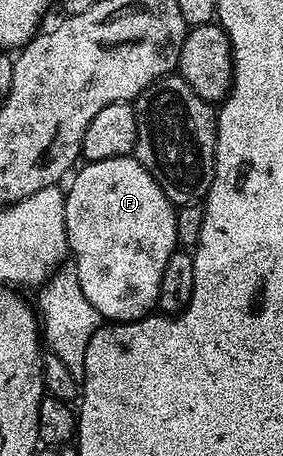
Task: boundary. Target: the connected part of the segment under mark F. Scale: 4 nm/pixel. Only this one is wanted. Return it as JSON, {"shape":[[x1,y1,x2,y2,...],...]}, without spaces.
{"shape":[[132,155,107,158,106,160,90,160,82,163,76,169,76,172,72,179,68,181,68,184,70,183,69,188,67,187,65,192,65,229,69,239,71,262,79,270,79,286,83,286,83,295,87,297,87,302,91,302,91,306,95,306,95,310,106,321,124,322,126,320,142,320,142,318,150,315,157,308,159,282,163,282,163,269,167,266,167,258,171,258,171,254,178,251,179,248,177,235,175,234,178,209,167,198,167,194,163,194,159,182,155,182,153,175]]}

